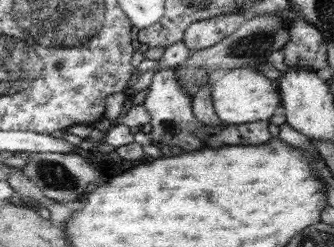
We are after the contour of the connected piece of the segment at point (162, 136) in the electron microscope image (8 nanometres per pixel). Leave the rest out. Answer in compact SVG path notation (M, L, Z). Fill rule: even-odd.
M160 68L149 85L148 93L143 103L150 113L150 133L138 132L134 135L136 143L154 145L162 151L164 157L180 155L180 151L198 151L202 147L218 149L225 145L262 145L273 138L268 132L269 121L258 121L242 125L224 124L214 127L199 121L194 113L194 99L190 92L184 91L179 82L179 74L174 68Z

